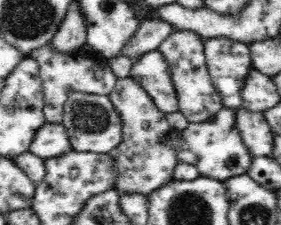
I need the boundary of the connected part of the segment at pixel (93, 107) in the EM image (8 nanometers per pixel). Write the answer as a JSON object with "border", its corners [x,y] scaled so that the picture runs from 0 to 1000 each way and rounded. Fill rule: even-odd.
{"border":[[[253,409],[224,467],[217,551],[238,578],[253,662],[288,680],[388,684],[438,618],[423,498],[381,422]]]}

